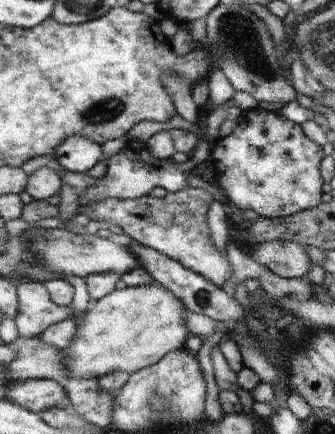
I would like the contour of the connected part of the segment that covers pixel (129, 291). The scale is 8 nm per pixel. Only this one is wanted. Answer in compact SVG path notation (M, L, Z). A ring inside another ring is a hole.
M156 281L149 286L127 286L91 301L88 309L82 313L84 318L76 328L73 344L61 351L65 355L63 362L69 371L69 378L98 379L115 371L137 372L160 362L170 352L184 349L185 341L190 335L185 324L185 309L178 296Z

